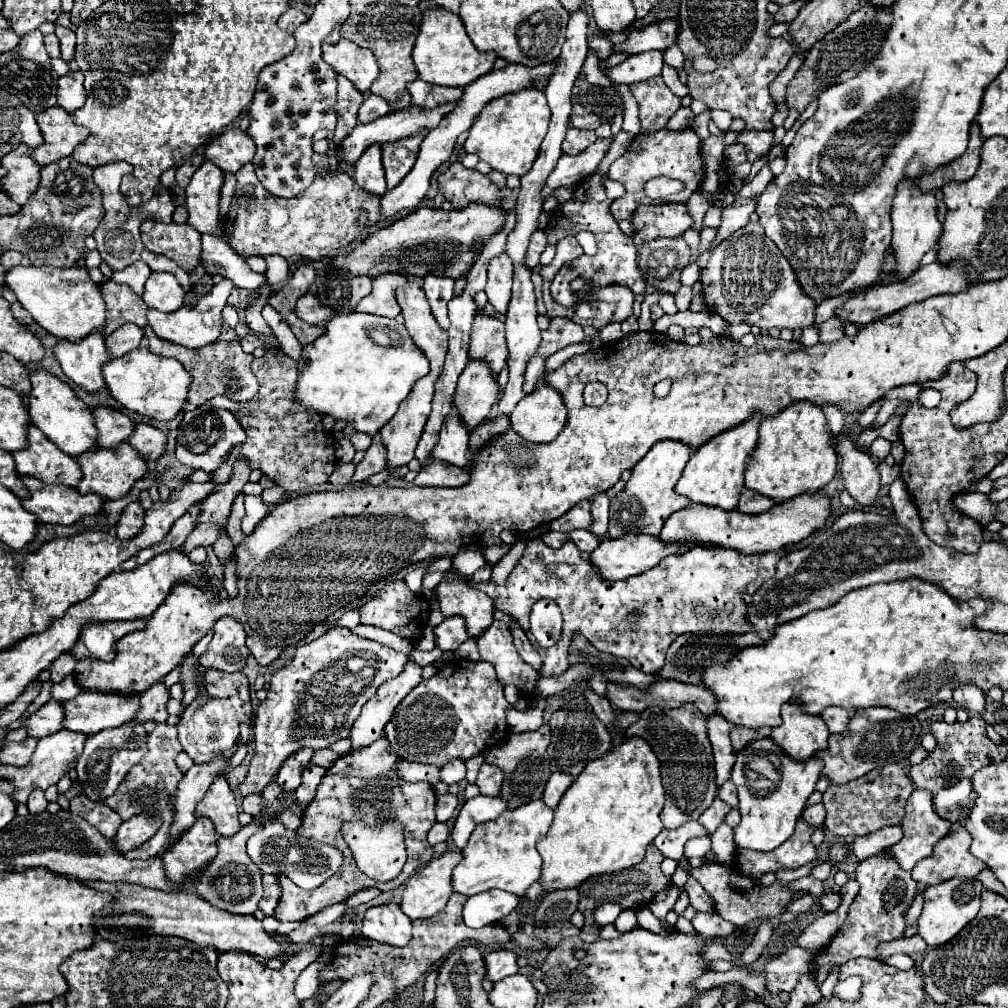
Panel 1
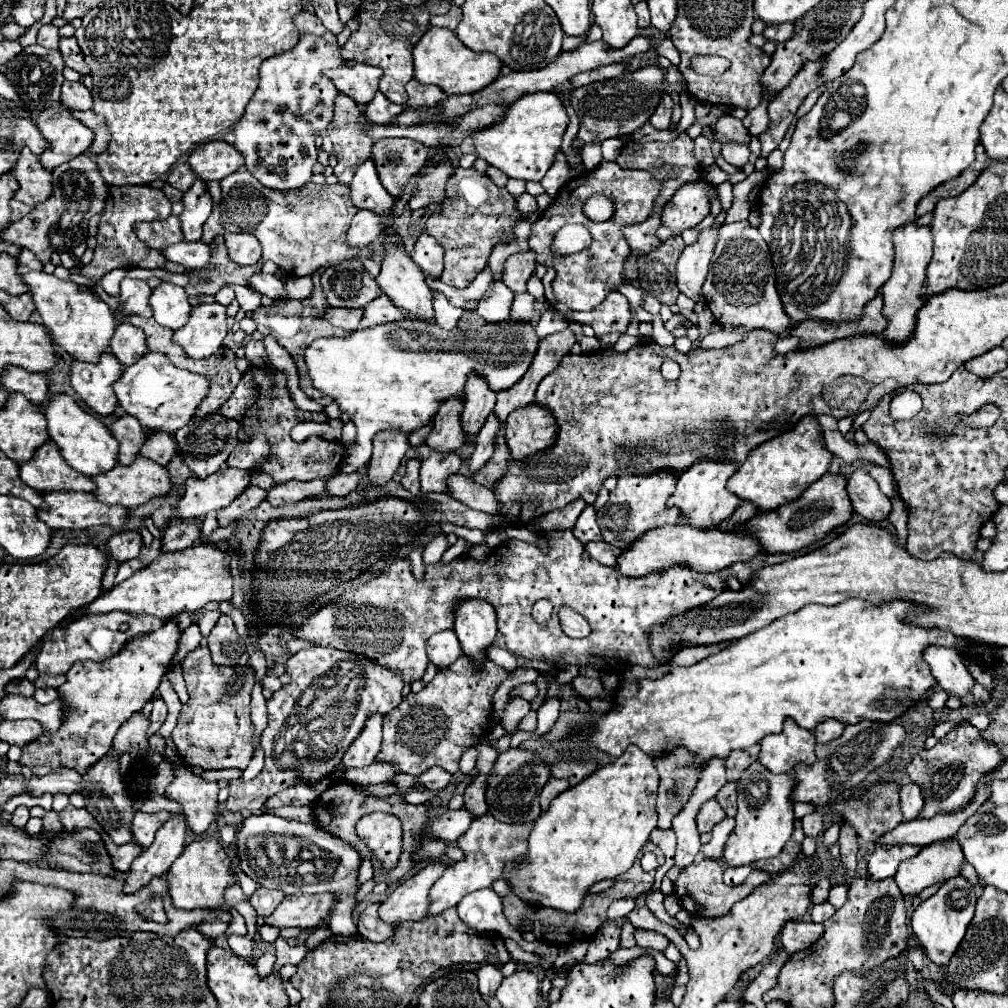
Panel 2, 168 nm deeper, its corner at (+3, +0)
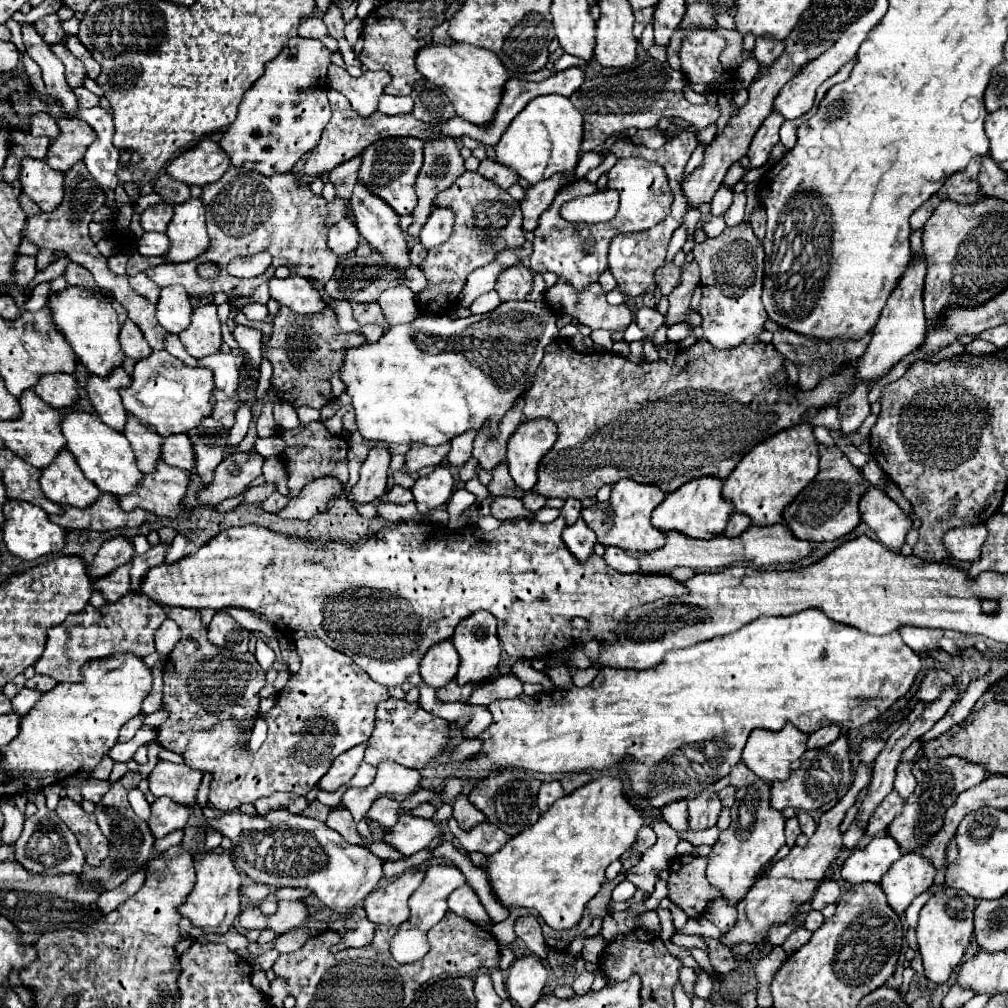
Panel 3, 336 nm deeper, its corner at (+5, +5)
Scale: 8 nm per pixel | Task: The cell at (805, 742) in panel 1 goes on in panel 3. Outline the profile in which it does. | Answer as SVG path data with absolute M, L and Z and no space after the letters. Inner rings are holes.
M786 723L780 731L768 731L768 729L754 729L748 737L748 743L742 751L742 761L762 779L766 781L782 781L790 775L792 769L798 769L800 757L806 751L808 735L804 735L800 729L796 729L792 723Z

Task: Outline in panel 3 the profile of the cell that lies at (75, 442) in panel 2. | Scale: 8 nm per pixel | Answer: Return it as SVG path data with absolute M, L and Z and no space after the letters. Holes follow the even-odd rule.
M78 409L64 413L60 429L62 429L62 435L66 437L66 449L74 455L82 473L90 481L94 481L100 491L112 493L112 495L124 495L134 491L134 487L142 479L142 473L134 463L134 453L124 433L110 429L96 415L78 411Z

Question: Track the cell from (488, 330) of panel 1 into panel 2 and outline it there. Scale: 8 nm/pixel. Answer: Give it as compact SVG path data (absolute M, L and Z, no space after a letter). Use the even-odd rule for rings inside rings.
M476 376L468 378L468 394L462 412L462 430L468 440L472 440L480 432L488 414L492 412L494 402L496 402L496 394L488 390L484 378L476 378Z

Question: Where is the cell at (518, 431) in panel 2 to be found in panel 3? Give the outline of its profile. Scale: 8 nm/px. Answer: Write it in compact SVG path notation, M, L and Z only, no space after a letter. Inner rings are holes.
M530 419L518 425L508 441L506 463L512 479L522 491L530 491L536 483L536 467L544 453L554 445L558 427L550 419Z

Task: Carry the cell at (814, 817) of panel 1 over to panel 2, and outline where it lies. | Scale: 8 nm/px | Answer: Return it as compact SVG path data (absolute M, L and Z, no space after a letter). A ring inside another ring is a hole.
M810 812L802 818L802 828L804 828L804 834L806 836L820 836L822 832L822 816L818 812Z

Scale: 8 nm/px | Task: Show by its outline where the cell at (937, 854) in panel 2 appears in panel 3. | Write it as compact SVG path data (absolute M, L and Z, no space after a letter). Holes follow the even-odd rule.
M908 853L888 869L880 881L880 887L886 893L890 907L902 915L912 899L934 883L934 875L936 869L926 857L920 853Z

